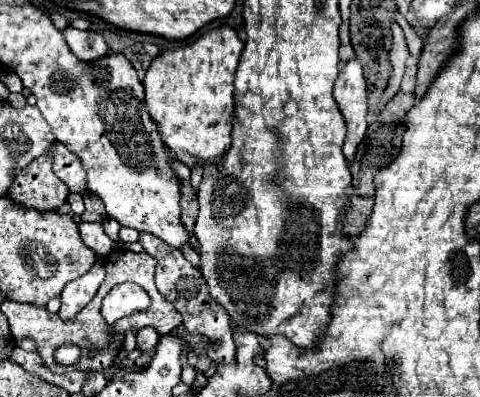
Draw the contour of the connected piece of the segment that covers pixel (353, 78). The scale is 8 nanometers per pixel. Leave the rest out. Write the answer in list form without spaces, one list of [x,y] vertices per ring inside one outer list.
[[[351,59],[341,67],[339,79],[335,81],[335,101],[345,117],[347,137],[343,145],[343,155],[353,163],[357,145],[363,141],[367,131],[367,85],[363,79],[363,69],[357,59]]]

